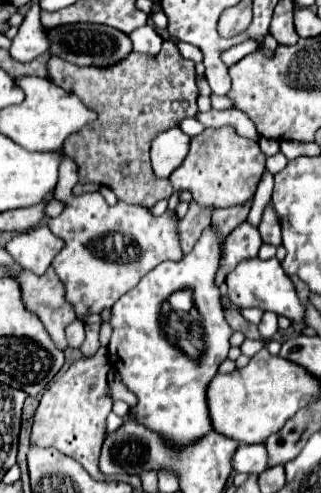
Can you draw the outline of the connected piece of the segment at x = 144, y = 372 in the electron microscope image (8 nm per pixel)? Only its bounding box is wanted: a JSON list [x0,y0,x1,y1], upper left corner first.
[107,227,233,451]

